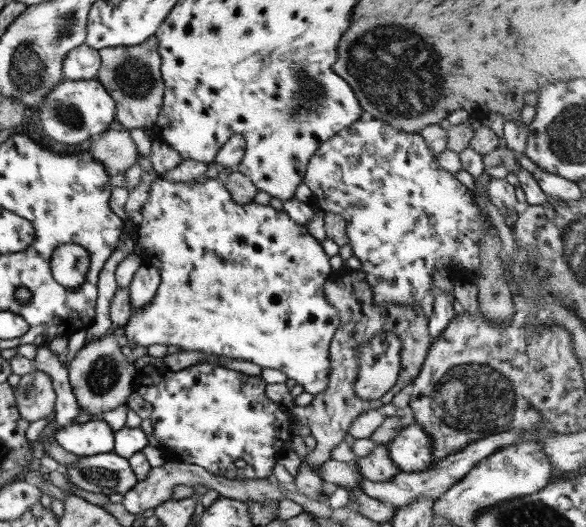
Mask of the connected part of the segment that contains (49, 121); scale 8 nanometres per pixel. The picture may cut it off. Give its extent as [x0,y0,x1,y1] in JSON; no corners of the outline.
[37,79,116,145]

